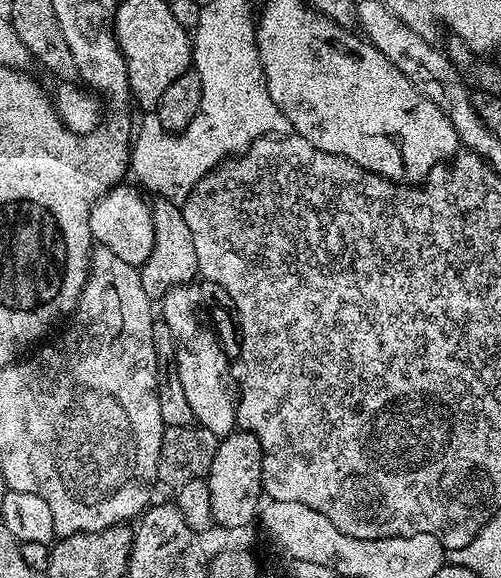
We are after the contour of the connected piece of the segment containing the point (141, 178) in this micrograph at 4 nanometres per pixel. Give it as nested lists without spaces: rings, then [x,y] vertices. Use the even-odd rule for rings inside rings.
[[[207,70],[207,118],[193,116],[191,123],[183,130],[165,132],[158,120],[143,122],[140,126],[138,123],[133,134],[129,167],[133,178],[135,174],[134,181],[144,191],[152,190],[152,195],[182,204],[205,175],[228,161],[236,152],[246,150],[258,138],[286,135],[291,130],[289,120],[283,115],[281,108],[273,104],[273,96],[269,96],[265,76],[259,78],[259,71],[261,70]]]

